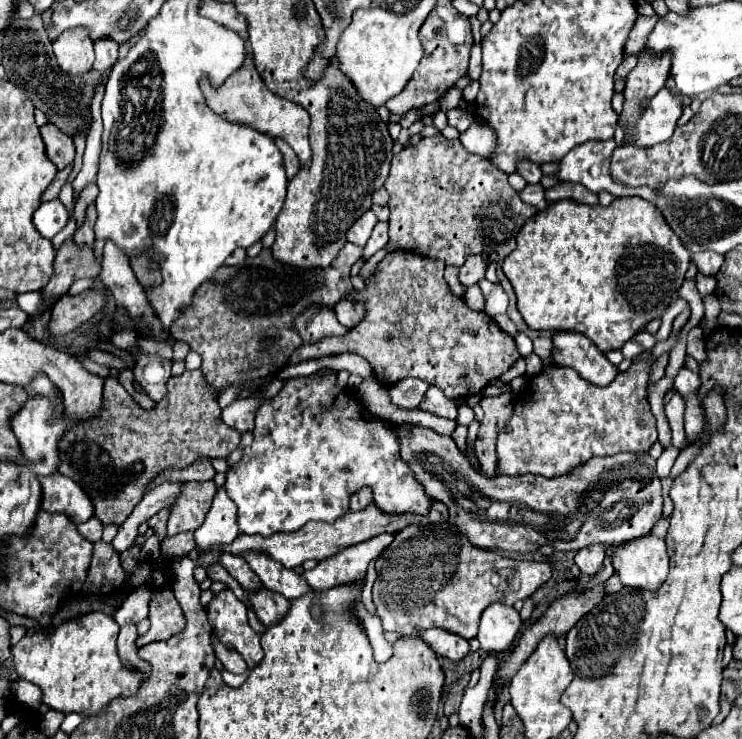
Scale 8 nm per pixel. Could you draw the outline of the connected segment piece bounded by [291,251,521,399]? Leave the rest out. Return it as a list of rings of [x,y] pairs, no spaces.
[[[393,251],[389,253],[377,269],[377,277],[373,281],[367,281],[365,291],[355,291],[347,295],[345,299],[363,301],[367,307],[367,313],[363,321],[353,327],[345,337],[327,337],[319,339],[319,343],[307,343],[301,345],[299,351],[291,355],[291,363],[299,363],[305,359],[317,359],[325,355],[337,355],[337,353],[357,353],[369,361],[369,365],[375,371],[375,377],[383,385],[393,385],[405,377],[423,377],[431,385],[439,387],[449,399],[467,399],[471,395],[481,393],[491,381],[499,379],[521,355],[517,351],[517,345],[511,335],[503,333],[499,325],[489,319],[483,311],[473,311],[467,307],[467,303],[453,295],[443,279],[445,263],[421,257],[417,253],[409,251]]]

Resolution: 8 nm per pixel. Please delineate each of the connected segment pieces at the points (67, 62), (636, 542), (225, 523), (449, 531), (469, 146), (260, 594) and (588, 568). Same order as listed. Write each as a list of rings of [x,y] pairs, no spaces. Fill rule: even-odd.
[[[83,29],[65,31],[53,43],[53,51],[55,51],[59,67],[71,75],[83,75],[83,73],[91,71],[93,61],[95,61],[93,43],[91,43],[87,31],[83,31]]]
[[[651,533],[639,539],[631,539],[623,545],[615,545],[611,563],[621,583],[635,589],[655,591],[669,573],[665,541]]]
[[[225,487],[217,489],[213,505],[205,517],[205,523],[195,531],[197,549],[207,551],[211,547],[221,547],[231,543],[239,535],[237,527],[237,507],[227,495]]]
[[[447,523],[405,527],[395,535],[391,547],[387,547],[387,551],[377,559],[375,569],[377,569],[377,579],[373,585],[373,603],[377,607],[377,615],[383,619],[385,631],[415,635],[431,627],[439,627],[463,639],[473,639],[477,635],[479,617],[485,607],[489,607],[495,601],[513,605],[519,599],[527,599],[551,577],[551,573],[547,573],[545,563],[513,561],[499,557],[495,551],[479,549],[471,545],[465,535],[461,535],[455,527]]]
[[[475,119],[473,125],[459,135],[459,141],[463,143],[463,147],[475,155],[481,155],[481,157],[487,157],[495,151],[495,135],[493,135],[493,129],[481,121],[481,119]]]
[[[261,589],[257,593],[249,593],[249,599],[251,599],[251,605],[253,605],[257,617],[265,625],[275,625],[275,623],[279,623],[279,619],[283,619],[283,615],[287,615],[289,601],[279,593]]]
[[[587,545],[575,553],[575,565],[581,569],[583,577],[593,577],[603,567],[603,559],[605,559],[603,545]]]

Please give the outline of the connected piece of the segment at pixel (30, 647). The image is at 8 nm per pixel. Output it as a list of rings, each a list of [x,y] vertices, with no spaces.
[[[87,613],[59,625],[51,635],[27,631],[27,635],[11,647],[19,679],[41,689],[41,701],[61,713],[81,713],[85,717],[107,709],[111,699],[135,695],[143,683],[139,671],[123,667],[117,653],[119,625],[105,613]]]

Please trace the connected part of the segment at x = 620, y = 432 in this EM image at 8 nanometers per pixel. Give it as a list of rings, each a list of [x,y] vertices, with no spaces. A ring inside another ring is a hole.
[[[643,359],[631,365],[625,373],[619,373],[611,385],[597,387],[579,377],[571,367],[549,365],[539,375],[531,377],[525,389],[515,397],[513,415],[507,421],[507,427],[499,433],[497,439],[497,473],[495,475],[543,475],[559,477],[571,473],[581,463],[591,457],[615,455],[621,451],[649,451],[653,441],[657,441],[655,417],[647,401],[647,381],[649,381],[651,361]]]

